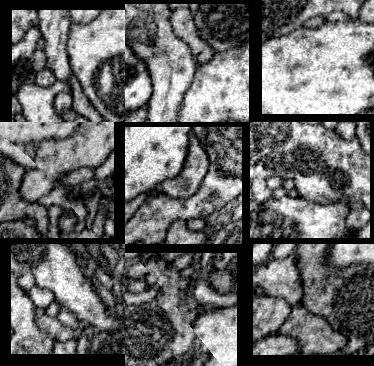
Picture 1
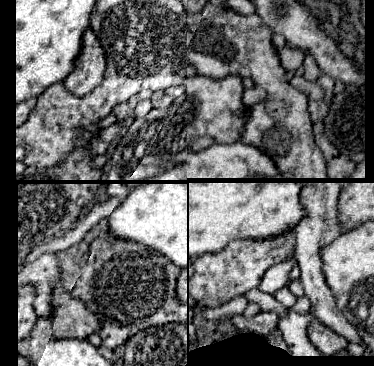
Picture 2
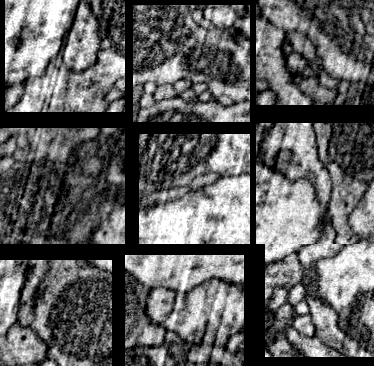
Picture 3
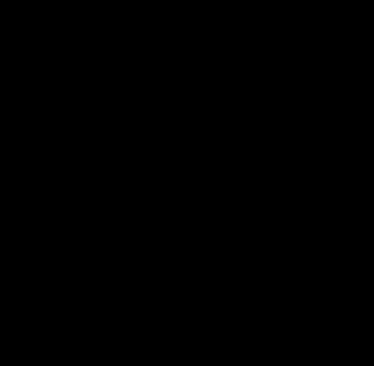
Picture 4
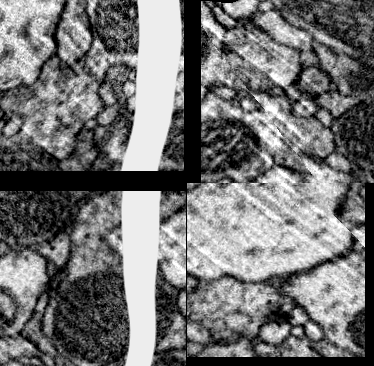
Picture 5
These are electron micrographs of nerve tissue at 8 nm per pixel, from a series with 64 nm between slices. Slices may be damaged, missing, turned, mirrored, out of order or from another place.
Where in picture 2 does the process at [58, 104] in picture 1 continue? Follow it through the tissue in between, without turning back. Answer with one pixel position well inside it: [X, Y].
[319, 335]

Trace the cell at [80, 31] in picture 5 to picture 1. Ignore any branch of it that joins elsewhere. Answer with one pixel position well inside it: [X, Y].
[189, 182]

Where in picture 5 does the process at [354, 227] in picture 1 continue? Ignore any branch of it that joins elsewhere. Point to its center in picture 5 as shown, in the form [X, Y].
[301, 108]

